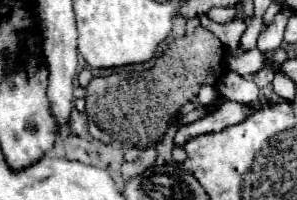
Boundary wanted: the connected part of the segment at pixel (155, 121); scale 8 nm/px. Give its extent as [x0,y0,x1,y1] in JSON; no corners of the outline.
[87,27,223,149]

